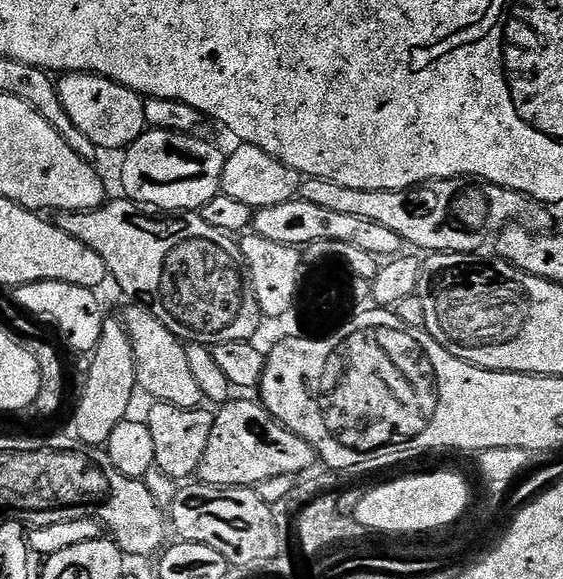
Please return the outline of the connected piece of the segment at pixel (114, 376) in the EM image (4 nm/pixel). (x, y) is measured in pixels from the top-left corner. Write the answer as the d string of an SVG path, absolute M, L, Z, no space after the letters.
M112 317L105 318L102 337L91 356L92 363L82 389L78 407L74 413L75 436L88 446L105 446L110 434L127 418L130 401L136 392L136 362L133 346L123 322Z

